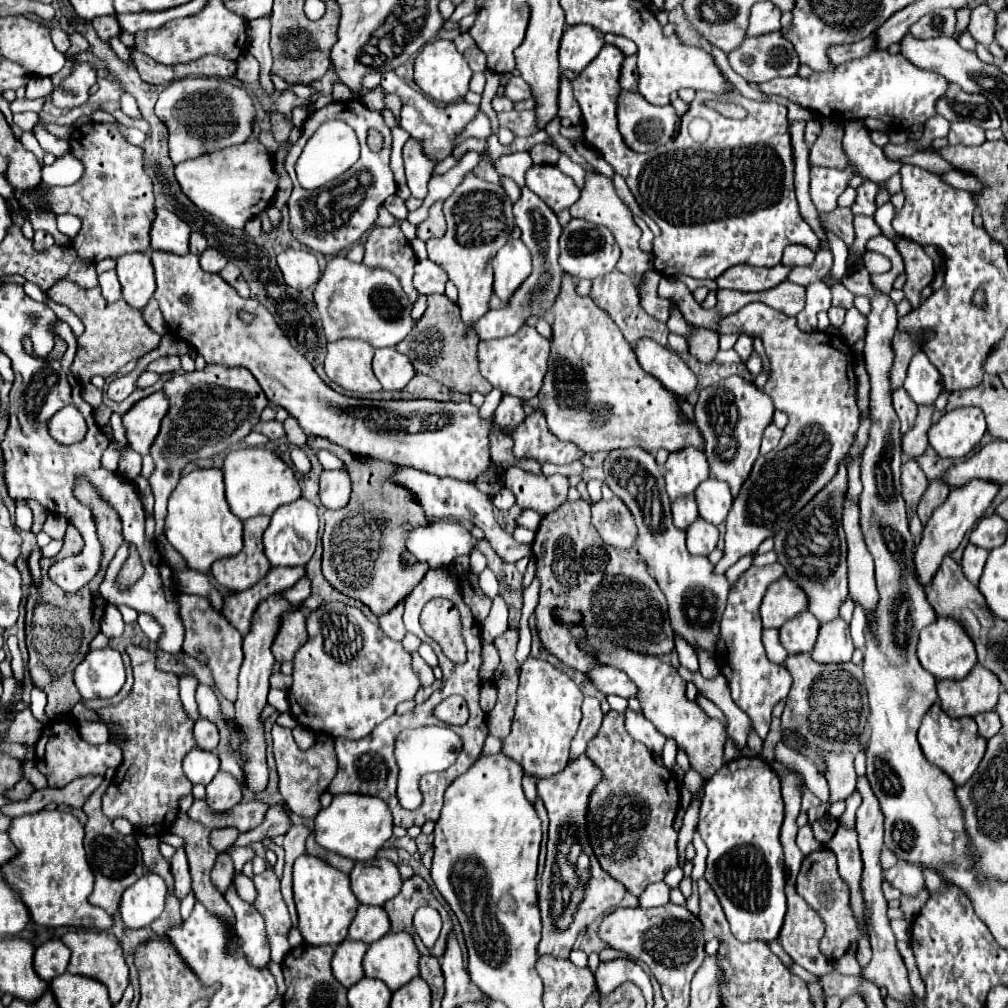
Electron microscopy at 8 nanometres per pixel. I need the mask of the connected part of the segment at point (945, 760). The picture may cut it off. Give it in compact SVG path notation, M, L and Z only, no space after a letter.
M938 702L922 718L922 724L918 730L918 744L926 760L938 766L940 770L944 770L956 786L962 786L976 772L986 752L986 740L980 738L974 718L950 718L938 706Z

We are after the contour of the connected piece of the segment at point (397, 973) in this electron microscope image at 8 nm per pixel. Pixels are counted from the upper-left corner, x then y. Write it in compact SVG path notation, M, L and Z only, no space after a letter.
M388 932L380 942L372 942L364 956L364 974L382 980L392 992L418 976L420 952L406 932Z

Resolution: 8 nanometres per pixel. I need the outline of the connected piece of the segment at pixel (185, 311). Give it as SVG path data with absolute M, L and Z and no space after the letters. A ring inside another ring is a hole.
M152 252L150 258L158 286L154 298L160 304L170 332L194 346L208 364L248 368L260 382L266 398L288 410L306 434L328 438L356 456L368 456L436 476L476 482L476 478L488 474L490 432L498 430L498 424L480 418L480 408L472 402L432 402L428 398L368 400L338 394L294 350L286 334L282 334L282 328L274 322L274 316L258 300L238 296L218 274L206 274L198 264L198 256ZM184 294L192 298L190 304L182 302ZM240 310L254 312L256 320L244 324L238 318Z

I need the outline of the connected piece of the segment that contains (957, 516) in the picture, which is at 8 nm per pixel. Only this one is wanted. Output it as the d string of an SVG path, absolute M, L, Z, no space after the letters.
M976 478L974 482L968 482L966 486L954 488L950 492L950 496L946 498L946 502L938 510L934 510L934 514L928 520L928 524L924 526L922 540L916 546L916 554L914 554L914 564L916 564L918 580L920 580L922 586L930 584L930 580L936 574L942 558L946 554L950 554L948 550L958 548L958 544L962 542L964 534L984 516L984 512L992 504L994 496L998 494L998 490L1000 490L1000 486L994 486L994 482L982 482L980 478Z

